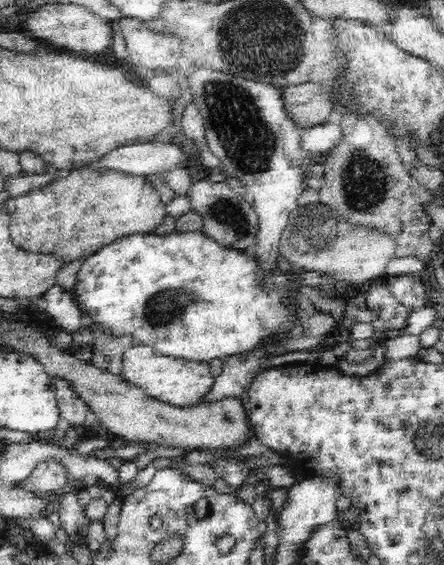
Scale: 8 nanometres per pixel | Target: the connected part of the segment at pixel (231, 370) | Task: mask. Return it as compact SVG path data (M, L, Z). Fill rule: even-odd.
M252 350L246 352L248 356L228 356L224 372L214 378L214 384L210 388L210 392L202 398L204 404L212 404L212 402L222 402L226 398L232 396L240 396L250 384L252 384L252 372L262 360L258 360L258 356L266 356L268 350Z

